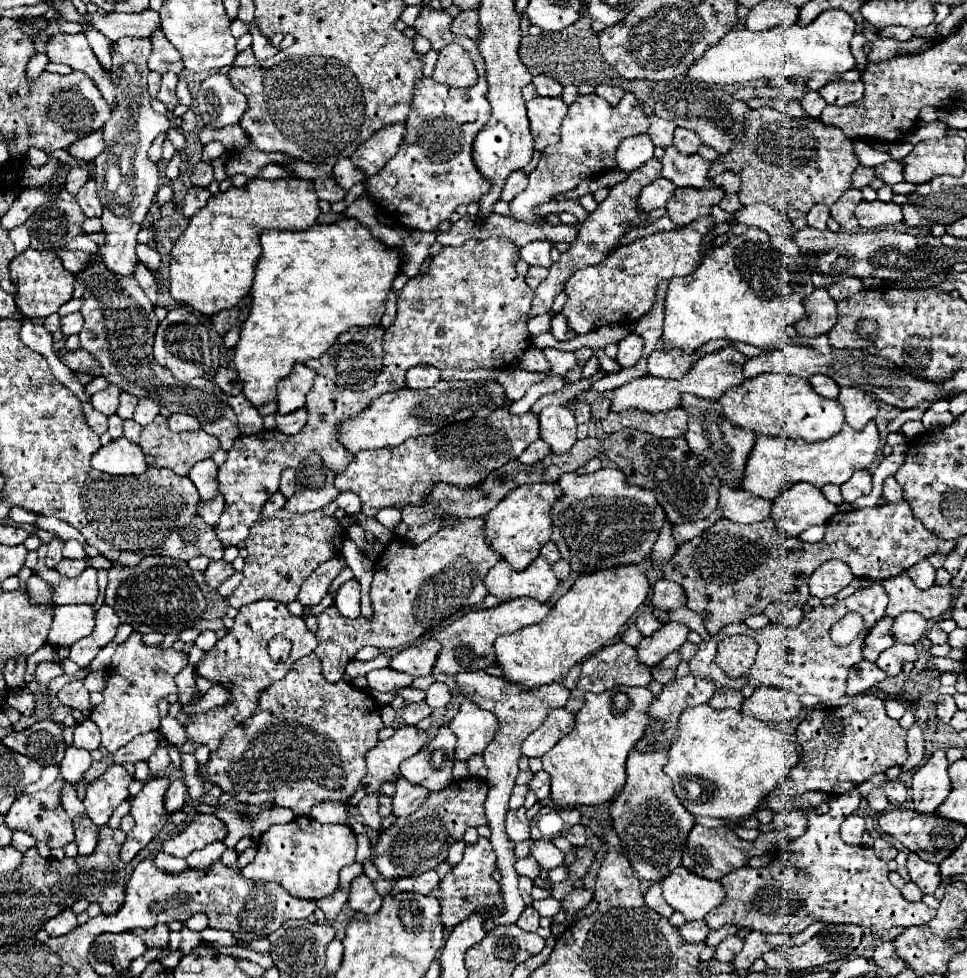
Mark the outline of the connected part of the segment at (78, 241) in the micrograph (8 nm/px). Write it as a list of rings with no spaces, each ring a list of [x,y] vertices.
[[[79,234],[77,238],[73,238],[69,244],[67,244],[67,248],[69,250],[83,250],[83,252],[95,252],[97,250],[97,244],[89,238],[89,236],[85,236],[85,234]]]

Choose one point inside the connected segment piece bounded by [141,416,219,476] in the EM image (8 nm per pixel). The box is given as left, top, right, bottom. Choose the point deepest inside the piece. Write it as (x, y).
(178, 451)

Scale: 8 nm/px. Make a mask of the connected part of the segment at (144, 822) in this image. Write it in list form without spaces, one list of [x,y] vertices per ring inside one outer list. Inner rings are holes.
[[[165,776],[151,778],[151,780],[145,782],[143,790],[131,800],[131,814],[135,818],[135,828],[131,832],[127,832],[127,840],[125,840],[123,848],[121,848],[121,862],[123,864],[129,864],[133,860],[133,856],[139,850],[143,850],[155,838],[155,834],[159,832],[159,828],[165,826],[165,822],[169,818],[169,814],[163,810],[163,794],[165,794],[167,786],[169,786],[169,778],[165,778]]]

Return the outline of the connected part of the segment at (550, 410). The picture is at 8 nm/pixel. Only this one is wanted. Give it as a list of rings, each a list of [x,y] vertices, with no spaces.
[[[547,406],[539,412],[541,440],[545,440],[553,454],[565,454],[577,442],[575,414],[565,406]]]

